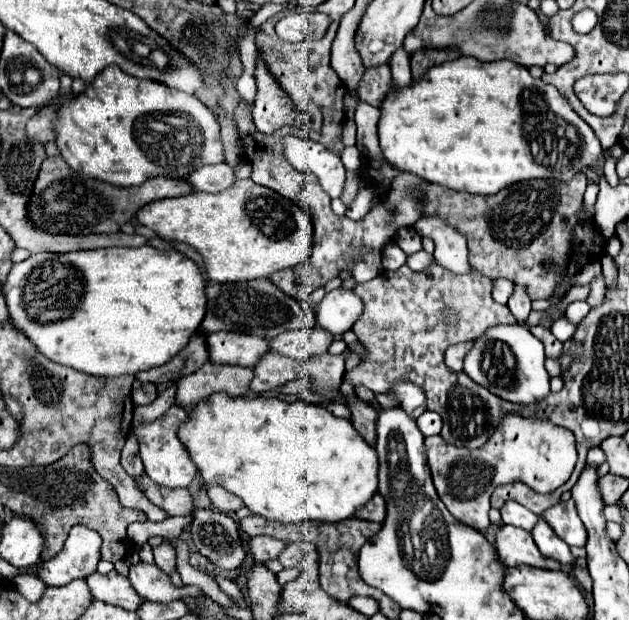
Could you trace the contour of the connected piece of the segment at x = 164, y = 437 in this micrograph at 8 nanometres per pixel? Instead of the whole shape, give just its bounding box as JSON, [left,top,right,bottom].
[133,405,197,487]

